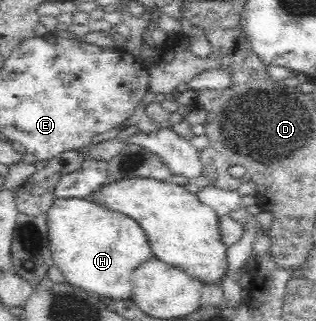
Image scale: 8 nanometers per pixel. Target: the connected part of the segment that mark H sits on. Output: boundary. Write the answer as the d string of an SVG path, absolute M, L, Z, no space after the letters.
M54 199L53 206L46 212L48 238L52 265L56 265L65 277L65 282L83 291L97 295L125 300L132 298L131 274L139 265L146 263L153 256L147 234L138 222L101 206L91 199Z

